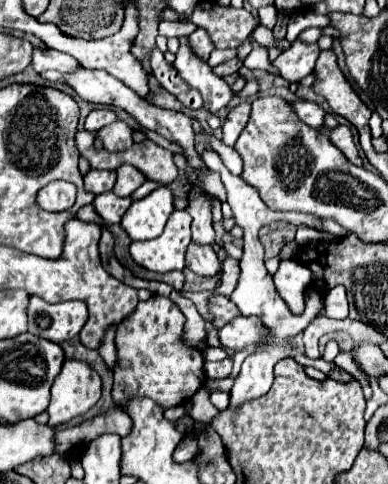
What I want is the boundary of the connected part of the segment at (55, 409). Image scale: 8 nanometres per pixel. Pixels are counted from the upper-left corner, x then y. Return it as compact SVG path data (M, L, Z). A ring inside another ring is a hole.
M66 359L60 375L52 385L52 399L48 405L50 425L58 427L74 417L84 415L100 399L100 375L84 361Z

